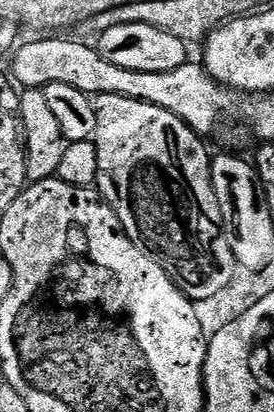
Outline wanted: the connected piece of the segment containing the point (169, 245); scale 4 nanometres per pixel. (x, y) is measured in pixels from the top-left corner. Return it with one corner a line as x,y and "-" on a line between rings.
113,94
95,95
96,133
94,141
98,152
98,170
95,189
118,216
124,235
154,264
158,264
174,279
180,290
193,302
210,299
228,282
224,261
230,255
224,236
218,200
210,178
210,153
204,147
205,139
195,134
178,116
146,104
142,100
130,100

